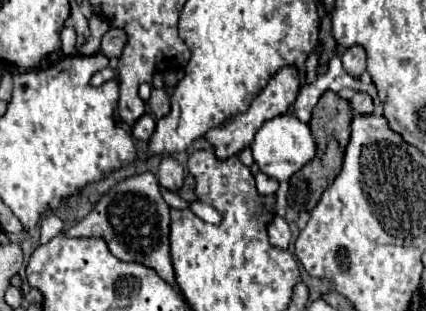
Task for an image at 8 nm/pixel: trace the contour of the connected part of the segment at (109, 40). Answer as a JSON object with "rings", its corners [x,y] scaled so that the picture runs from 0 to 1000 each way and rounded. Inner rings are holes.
{"rings":[[[261,90],[237,129],[237,167],[251,186],[279,186],[298,141],[298,103],[284,90]]]}

